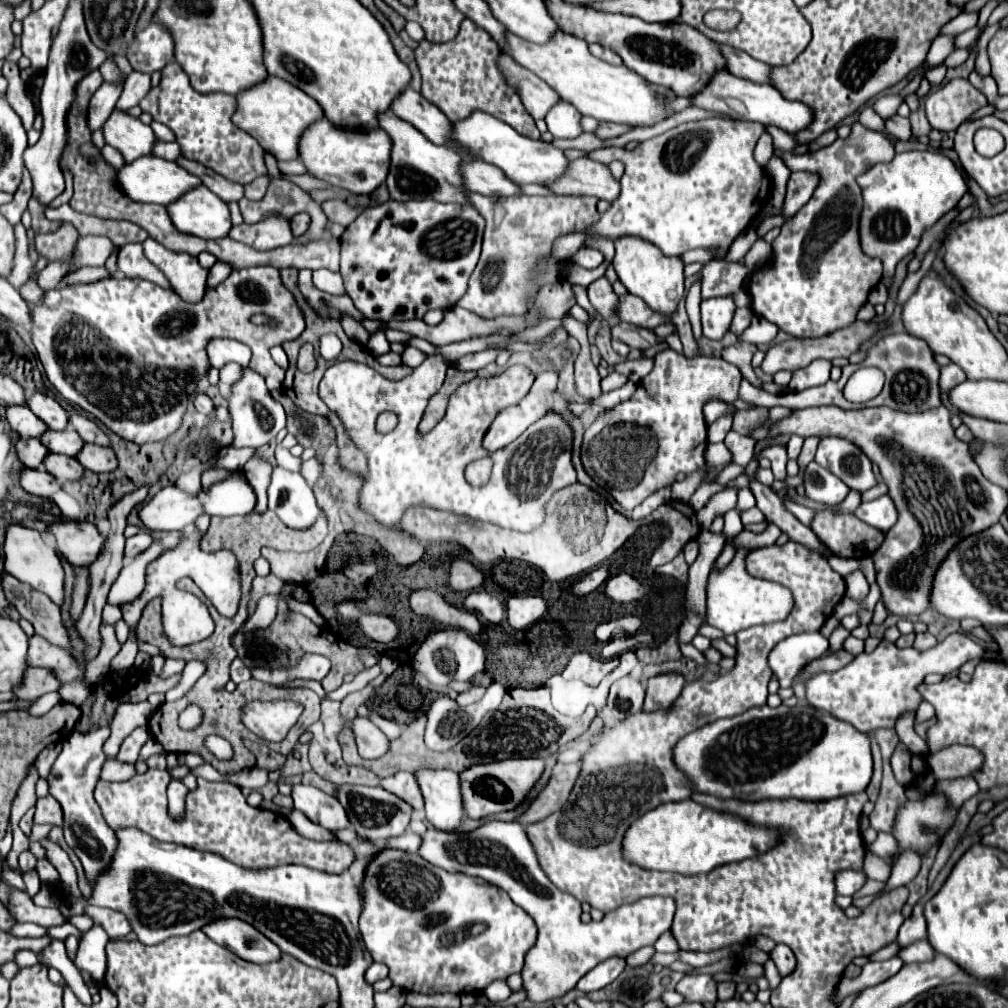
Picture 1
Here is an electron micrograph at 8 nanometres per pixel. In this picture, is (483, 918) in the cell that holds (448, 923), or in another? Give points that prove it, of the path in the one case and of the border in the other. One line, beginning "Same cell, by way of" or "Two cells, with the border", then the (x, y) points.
Same cell, by way of (466, 917)

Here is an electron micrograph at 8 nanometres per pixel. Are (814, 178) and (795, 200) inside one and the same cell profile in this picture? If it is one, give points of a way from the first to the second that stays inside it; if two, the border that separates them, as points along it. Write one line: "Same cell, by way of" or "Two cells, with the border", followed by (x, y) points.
Same cell, by way of (807, 191)

